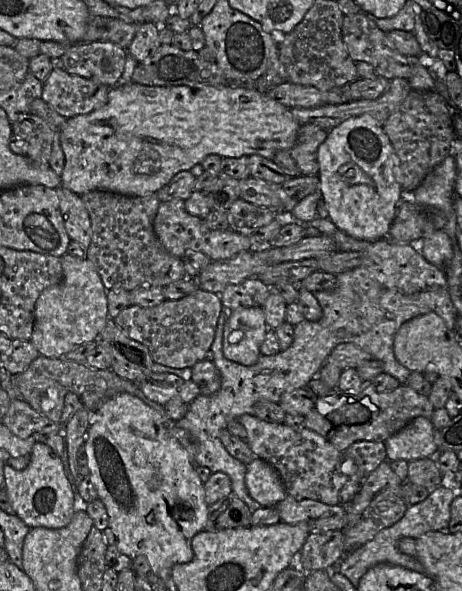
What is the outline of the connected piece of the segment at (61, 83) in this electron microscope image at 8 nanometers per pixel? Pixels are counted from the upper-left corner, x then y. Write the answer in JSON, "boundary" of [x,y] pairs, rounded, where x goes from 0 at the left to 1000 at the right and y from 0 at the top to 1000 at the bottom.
{"boundary":[[[113,117],[91,140],[89,166],[141,200],[197,191],[223,181],[240,147],[156,127],[141,117]]]}

